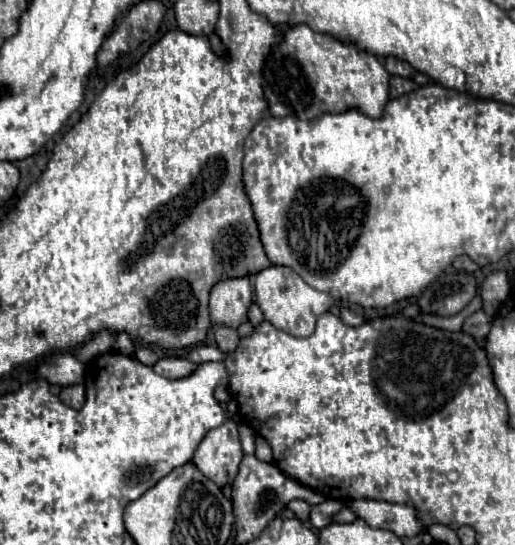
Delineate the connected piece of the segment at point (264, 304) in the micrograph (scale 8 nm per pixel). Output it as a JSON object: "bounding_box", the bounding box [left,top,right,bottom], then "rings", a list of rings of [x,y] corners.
{"bounding_box":[255,266,335,336],"rings":[[[273,266],[269,270],[261,270],[261,274],[255,276],[255,292],[257,292],[257,304],[265,316],[267,322],[271,322],[275,328],[285,330],[293,336],[309,336],[315,330],[315,322],[321,314],[329,312],[329,308],[335,304],[335,300],[319,290],[313,290],[307,286],[293,270],[285,266]]]}

